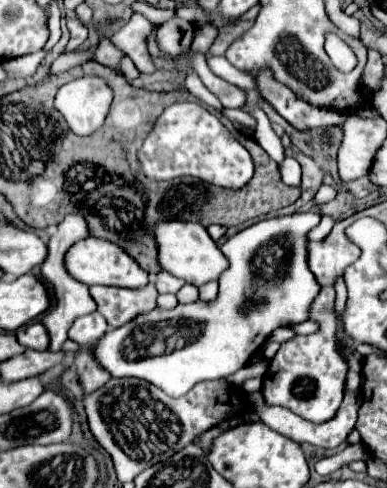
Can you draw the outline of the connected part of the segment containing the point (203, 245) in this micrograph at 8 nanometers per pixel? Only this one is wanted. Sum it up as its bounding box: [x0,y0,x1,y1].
[155,221,229,287]

